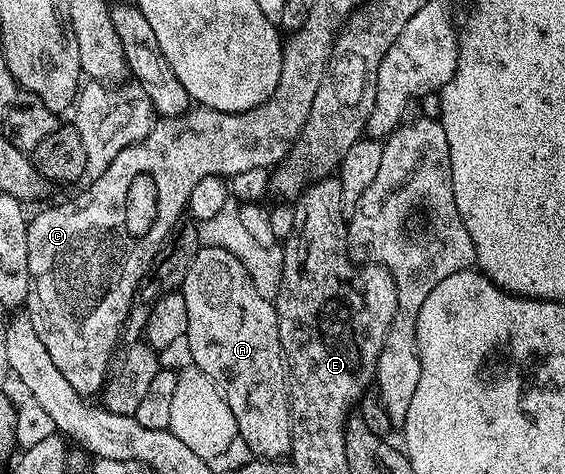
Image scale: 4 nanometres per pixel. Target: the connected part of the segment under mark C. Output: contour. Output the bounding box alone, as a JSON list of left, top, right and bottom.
[25,181,148,396]

